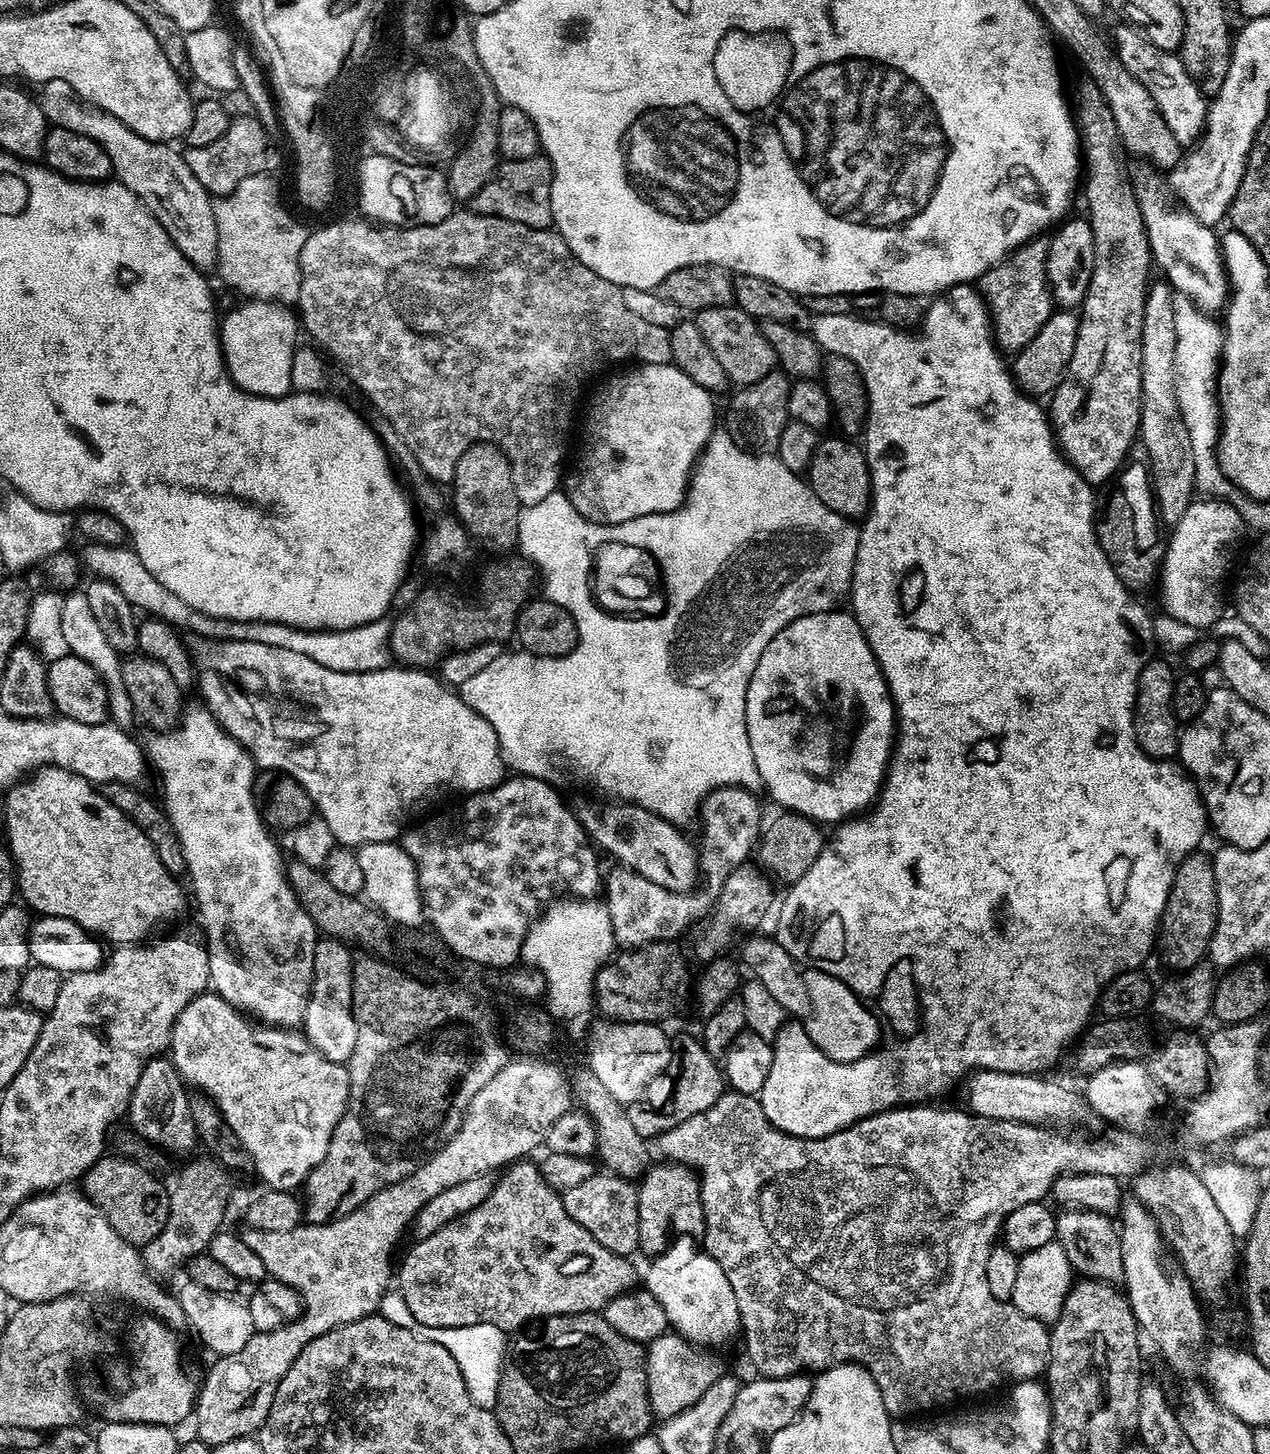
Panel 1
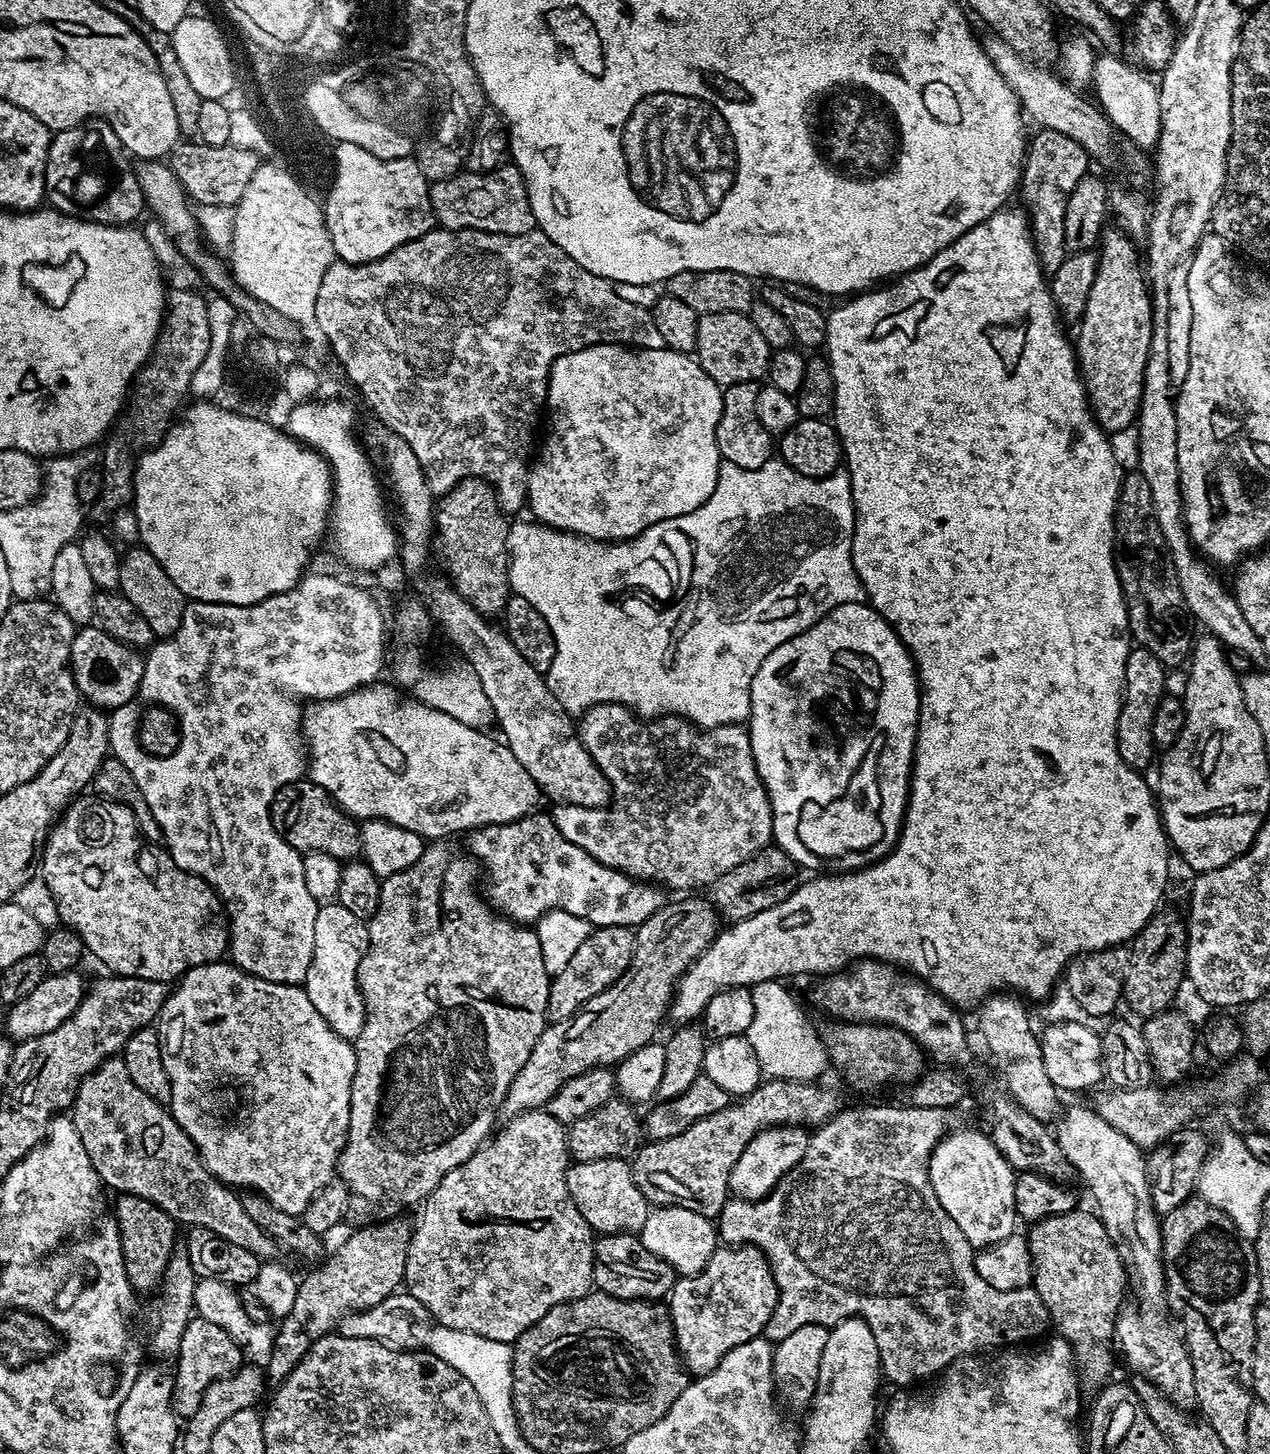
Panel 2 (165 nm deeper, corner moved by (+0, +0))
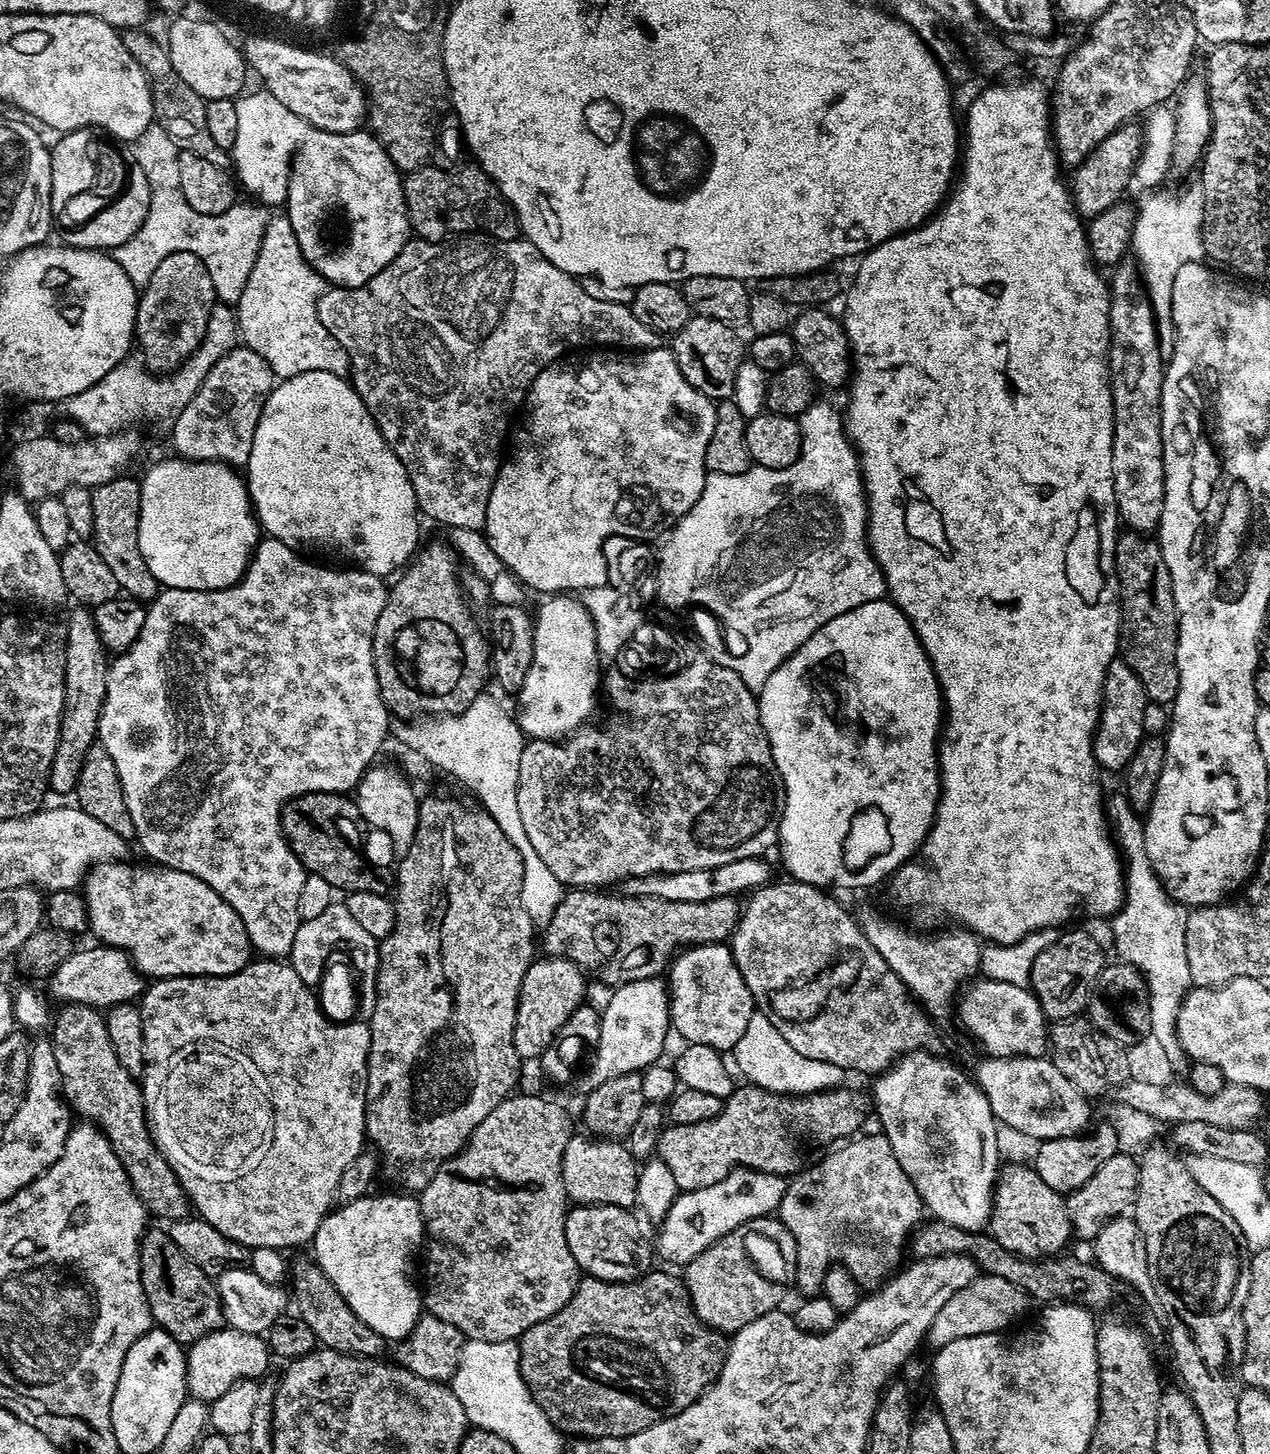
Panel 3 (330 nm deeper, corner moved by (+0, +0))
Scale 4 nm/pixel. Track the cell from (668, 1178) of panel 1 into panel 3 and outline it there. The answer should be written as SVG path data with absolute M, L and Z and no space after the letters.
M847 1086L808 1095L777 1095L764 1088L745 1087L737 1087L732 1095L725 1099L724 1108L718 1114L718 1118L710 1118L710 1122L694 1122L694 1126L673 1124L661 1131L658 1159L670 1166L670 1174L674 1174L677 1189L693 1192L706 1186L714 1186L714 1182L722 1182L722 1178L726 1178L726 1174L730 1174L736 1168L753 1168L756 1172L791 1177L797 1171L792 1136L805 1136L806 1139L817 1140L820 1144L828 1144L831 1140L840 1142L845 1138L855 1137L863 1129L860 1127L864 1124L864 1115L870 1112L869 1097L851 1092Z

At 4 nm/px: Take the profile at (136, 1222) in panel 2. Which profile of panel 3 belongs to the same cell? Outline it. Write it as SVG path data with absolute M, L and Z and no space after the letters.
M149 1227L140 1240L140 1281L155 1327L169 1332L181 1346L189 1346L206 1334L225 1327L215 1279L203 1273L174 1244L170 1232L163 1227Z

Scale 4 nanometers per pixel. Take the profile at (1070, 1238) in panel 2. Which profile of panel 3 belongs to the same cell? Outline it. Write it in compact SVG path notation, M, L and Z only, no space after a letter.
M1007 1164L1003 1165L995 1185L990 1235L1006 1250L1026 1259L1039 1260L1040 1257L1055 1257L1063 1253L1068 1239L1074 1236L1065 1197L1050 1190L1050 1186L1038 1178L1035 1167Z

